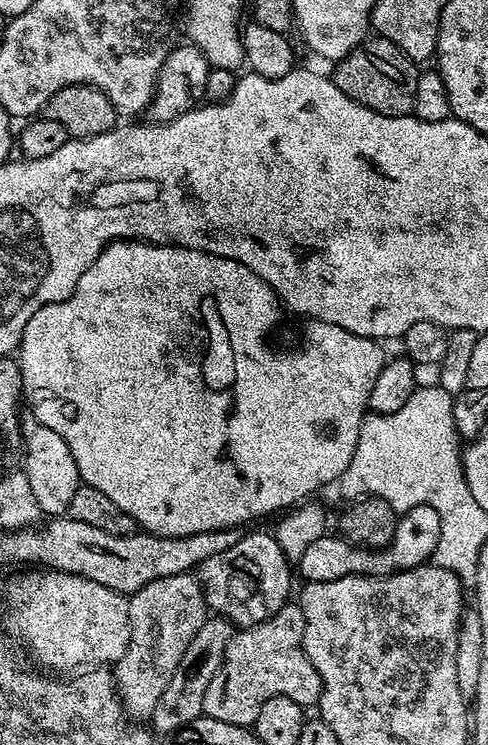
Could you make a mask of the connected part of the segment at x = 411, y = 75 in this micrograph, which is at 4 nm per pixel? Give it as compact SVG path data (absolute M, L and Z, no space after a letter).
M373 35L359 44L349 56L342 58L335 68L336 73L331 73L330 79L336 83L338 90L342 90L342 94L354 98L354 102L387 116L406 116L413 111L415 90L418 89L418 68L414 61L402 54L402 50L398 50L398 46L394 46L394 42Z

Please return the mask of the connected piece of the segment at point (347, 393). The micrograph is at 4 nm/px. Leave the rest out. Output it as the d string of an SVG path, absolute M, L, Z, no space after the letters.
M113 240L100 251L98 258L86 270L86 274L82 274L82 278L78 278L78 286L74 290L74 294L70 294L70 298L57 304L42 306L42 310L38 310L34 314L34 318L30 318L30 322L26 322L18 349L18 363L22 374L20 383L22 396L26 404L32 407L29 408L31 415L35 416L38 422L50 426L50 430L54 430L54 434L61 436L66 442L66 446L70 446L70 454L74 454L74 462L78 462L78 474L81 481L94 486L94 490L102 490L102 494L107 494L117 506L122 506L122 510L126 510L126 514L130 514L130 518L134 518L143 531L150 532L154 536L185 536L186 534L202 534L206 530L239 529L240 524L246 523L247 520L256 520L259 516L268 516L271 512L276 511L279 513L289 506L299 505L311 497L308 496L311 492L316 492L319 488L326 487L327 484L335 485L339 481L340 476L346 470L348 460L354 454L354 446L358 442L360 433L360 421L369 411L370 390L374 390L374 381L378 379L378 374L386 359L386 353L380 349L383 347L377 341L354 334L350 330L342 330L342 326L334 326L330 322L314 319L309 319L305 323L308 325L304 328L304 341L301 342L300 348L294 349L293 352L275 352L268 345L268 335L275 330L276 323L280 320L280 312L282 313L282 305L275 290L262 278L258 278L258 274L254 274L254 270L242 266L242 262L234 262L230 258L221 256L211 256L209 252L199 252L193 248L178 248L171 244L149 244L139 240Z

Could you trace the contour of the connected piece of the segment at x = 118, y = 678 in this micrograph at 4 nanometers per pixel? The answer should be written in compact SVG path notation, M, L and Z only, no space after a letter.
M192 572L158 578L158 582L150 582L150 586L142 586L142 590L131 593L128 617L132 633L126 654L115 661L114 679L124 711L133 721L151 721L154 706L158 706L162 690L166 690L170 678L174 678L174 670L178 670L182 654L186 654L186 646L190 646L194 634L202 630L209 616L210 609L204 600L204 591Z

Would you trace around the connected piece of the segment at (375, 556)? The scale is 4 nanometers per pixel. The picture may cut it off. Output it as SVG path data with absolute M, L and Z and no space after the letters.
M414 506L397 519L392 541L385 548L361 548L336 534L325 534L318 542L310 542L306 554L298 561L301 581L334 582L343 576L390 576L394 572L410 572L419 564L429 563L435 557L442 522L438 510L430 506Z

